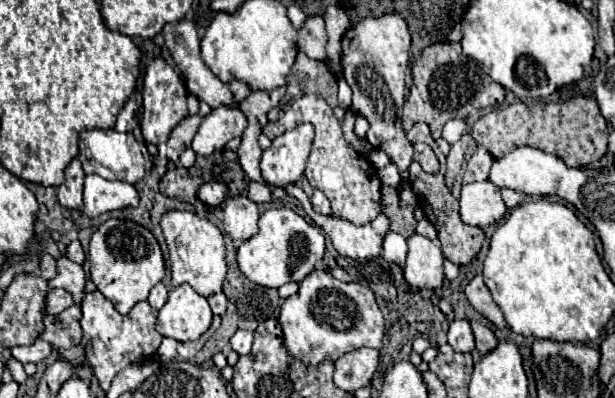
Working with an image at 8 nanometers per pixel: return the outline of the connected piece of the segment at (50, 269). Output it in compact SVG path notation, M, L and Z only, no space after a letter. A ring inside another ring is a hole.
M50 254L42 256L42 264L40 264L40 272L46 280L52 280L56 276L56 260Z

